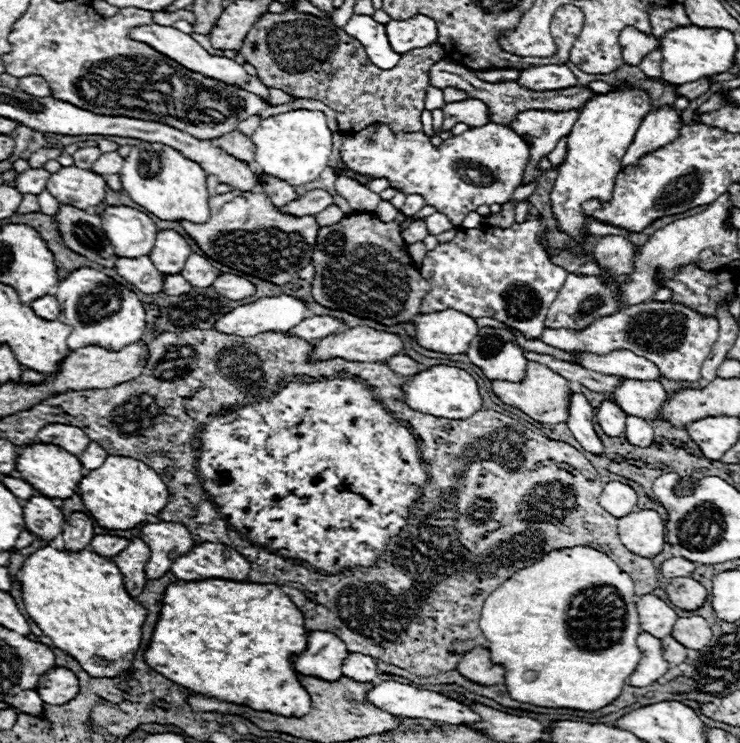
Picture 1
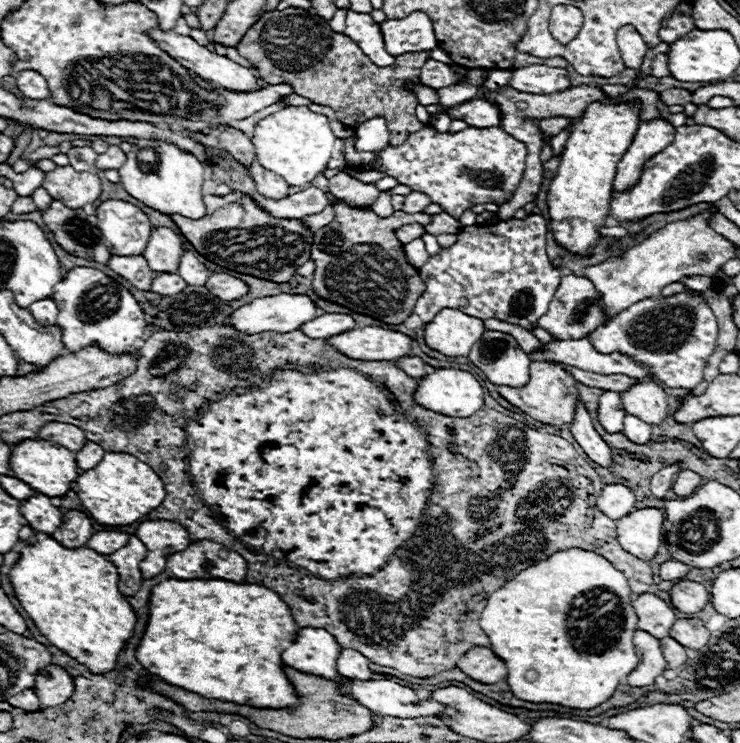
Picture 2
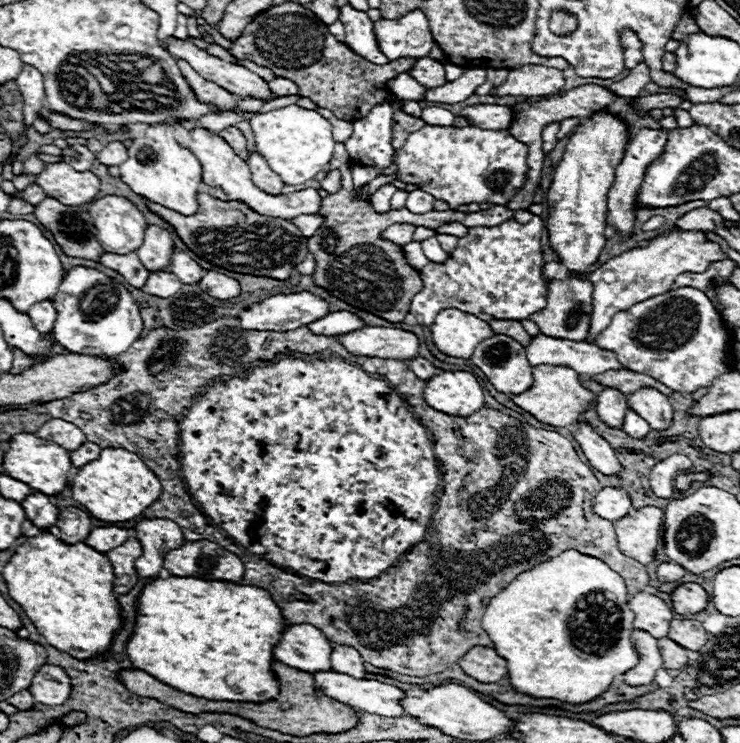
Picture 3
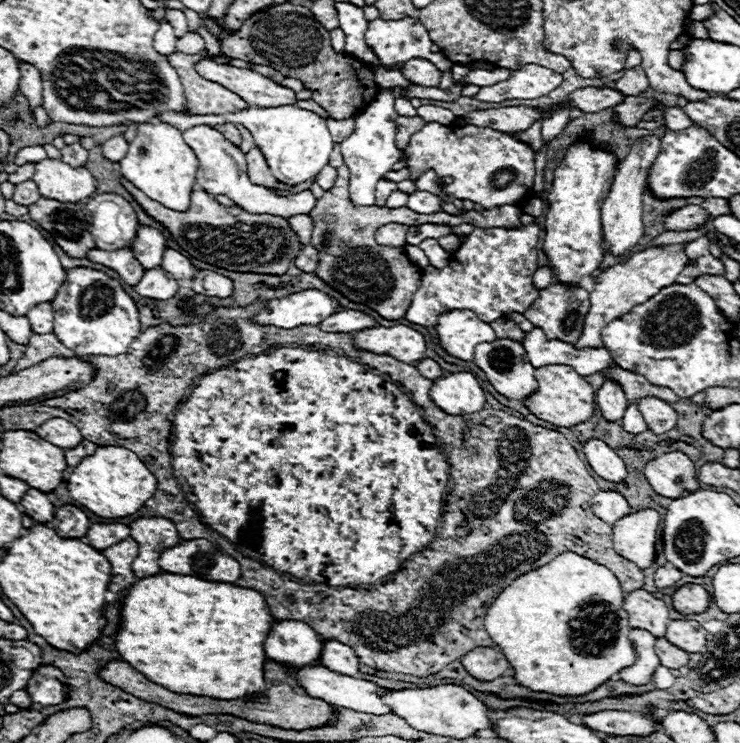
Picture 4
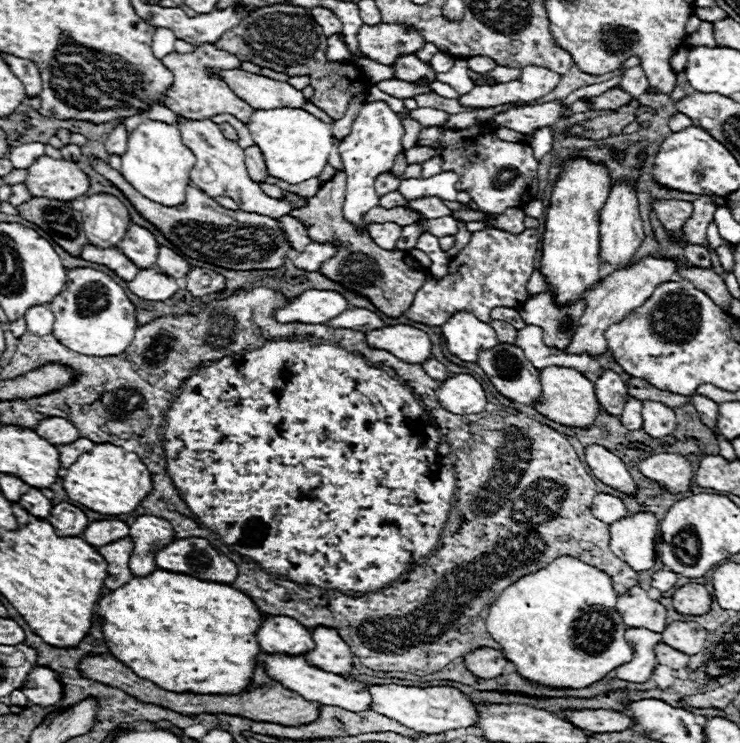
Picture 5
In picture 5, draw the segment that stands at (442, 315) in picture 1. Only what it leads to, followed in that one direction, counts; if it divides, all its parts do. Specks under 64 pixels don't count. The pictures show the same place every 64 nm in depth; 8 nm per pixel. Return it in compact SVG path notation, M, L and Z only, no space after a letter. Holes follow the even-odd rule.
M458 312L442 324L448 350L464 362L476 362L480 348L492 348L498 344L496 332L490 324L480 322L470 312Z

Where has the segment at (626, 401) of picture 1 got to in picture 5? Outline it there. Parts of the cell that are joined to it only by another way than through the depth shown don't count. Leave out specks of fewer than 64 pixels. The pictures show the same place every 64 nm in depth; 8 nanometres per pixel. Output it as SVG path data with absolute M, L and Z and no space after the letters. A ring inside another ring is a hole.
M644 400L642 402L642 412L644 412L644 432L652 438L668 436L676 428L676 416L674 410L654 402L654 400Z

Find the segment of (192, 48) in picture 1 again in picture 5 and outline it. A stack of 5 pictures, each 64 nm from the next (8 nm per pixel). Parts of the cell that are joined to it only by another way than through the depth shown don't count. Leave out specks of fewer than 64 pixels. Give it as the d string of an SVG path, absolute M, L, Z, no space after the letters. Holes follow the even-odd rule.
M224 70L216 74L220 74L220 78L232 88L236 96L244 98L244 102L248 102L256 110L270 110L280 106L304 108L304 104L308 102L304 94L288 82L270 80L246 70Z

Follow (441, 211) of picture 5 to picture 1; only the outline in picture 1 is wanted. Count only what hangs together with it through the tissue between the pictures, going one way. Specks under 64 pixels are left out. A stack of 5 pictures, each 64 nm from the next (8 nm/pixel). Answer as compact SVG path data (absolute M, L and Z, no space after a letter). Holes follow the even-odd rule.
M406 194L406 202L400 208L400 212L402 214L408 214L408 216L414 216L424 206L426 206L426 202L424 202L424 198L420 194Z

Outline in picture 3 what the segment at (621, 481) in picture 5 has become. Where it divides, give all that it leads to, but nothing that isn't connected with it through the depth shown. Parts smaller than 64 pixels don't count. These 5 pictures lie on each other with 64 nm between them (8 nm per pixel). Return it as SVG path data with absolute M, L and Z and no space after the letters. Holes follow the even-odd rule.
M580 422L578 426L580 428L574 432L574 438L586 454L590 466L606 476L616 476L622 470L622 464L618 462L614 448L604 438L600 438L586 422Z

